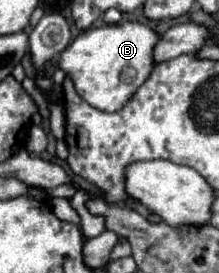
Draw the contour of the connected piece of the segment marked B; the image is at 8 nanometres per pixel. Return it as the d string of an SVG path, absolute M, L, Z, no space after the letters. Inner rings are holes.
M138 21L92 27L82 31L74 43L60 53L58 67L70 73L74 87L84 101L100 111L114 113L120 111L130 101L130 95L134 95L150 77L150 71L154 69L154 51L150 51L150 47L154 47L154 43L158 43L158 33Z

